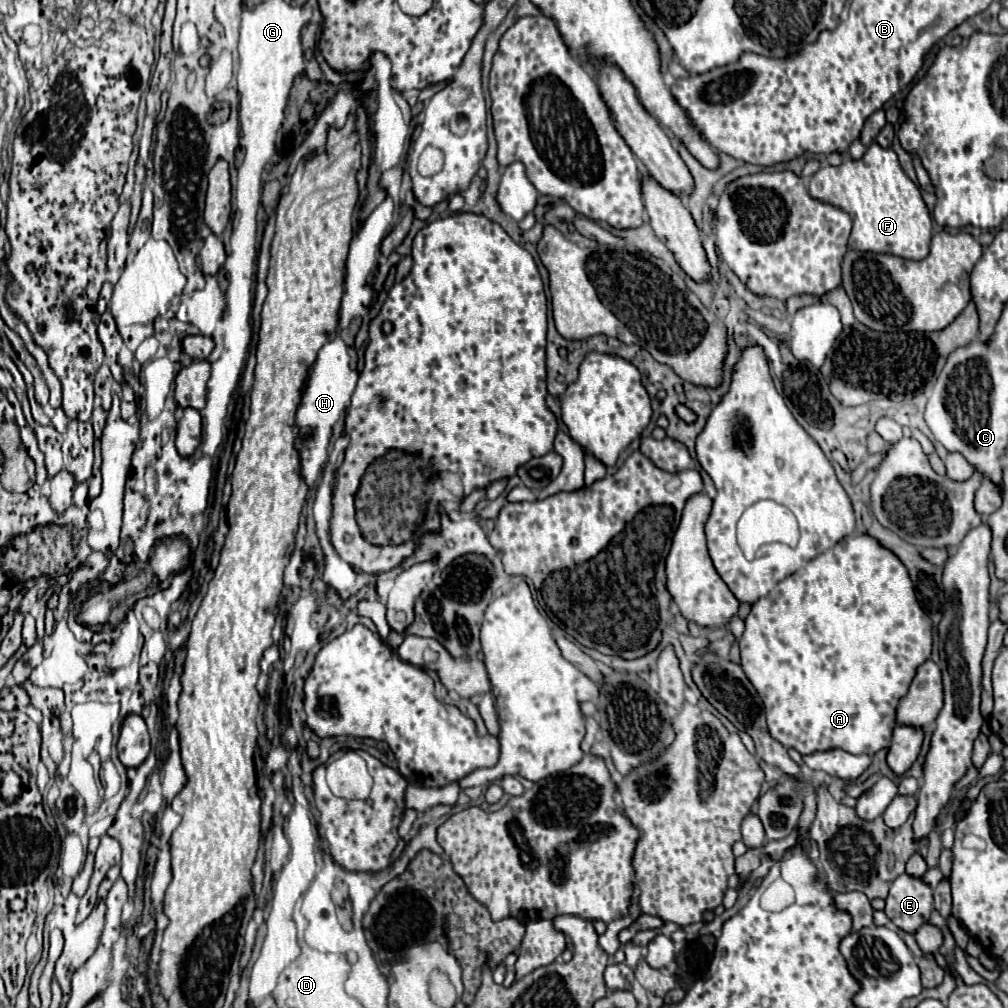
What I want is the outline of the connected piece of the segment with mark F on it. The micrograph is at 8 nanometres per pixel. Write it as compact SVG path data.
M872 142L860 160L844 160L840 166L820 168L812 176L808 190L810 190L812 198L844 210L852 218L854 230L852 230L850 242L848 242L848 246L852 250L882 252L882 254L892 254L892 256L906 258L906 260L924 260L928 256L930 236L932 236L932 218L922 200L918 186L902 172L896 152L892 148L882 148L880 144Z

